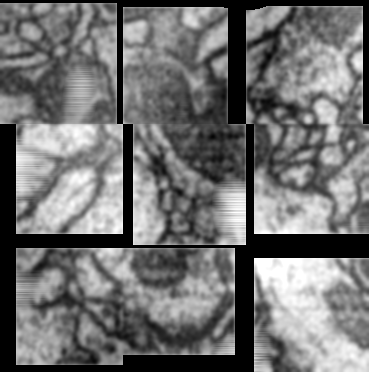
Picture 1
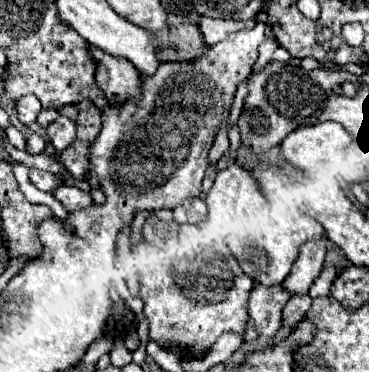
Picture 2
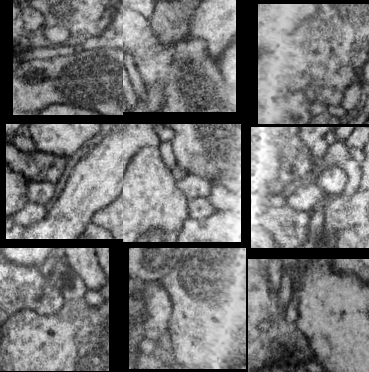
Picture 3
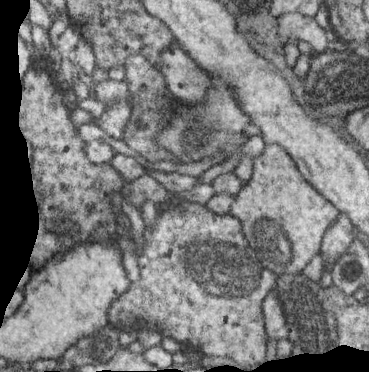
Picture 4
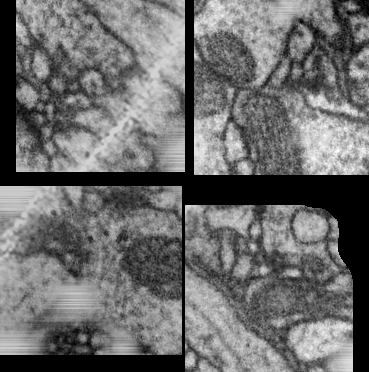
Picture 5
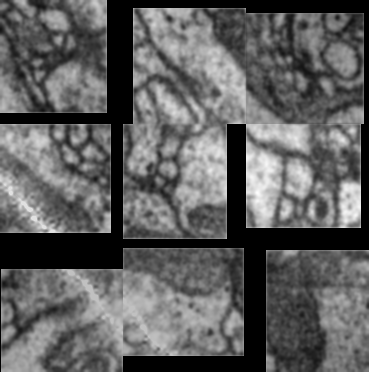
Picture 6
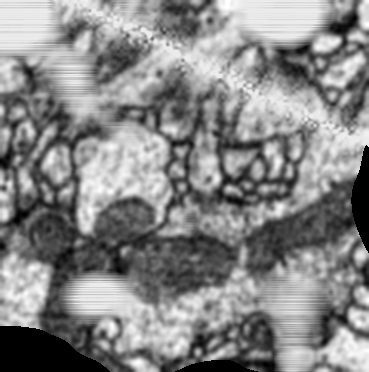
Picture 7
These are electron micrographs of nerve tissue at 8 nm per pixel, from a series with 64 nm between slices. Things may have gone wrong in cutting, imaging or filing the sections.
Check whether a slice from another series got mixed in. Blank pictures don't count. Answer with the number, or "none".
none

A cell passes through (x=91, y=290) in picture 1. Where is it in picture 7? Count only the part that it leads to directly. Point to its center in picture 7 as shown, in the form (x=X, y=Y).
(x=55, y=166)

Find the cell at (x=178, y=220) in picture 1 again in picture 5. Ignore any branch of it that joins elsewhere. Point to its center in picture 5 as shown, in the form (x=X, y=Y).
(x=167, y=200)

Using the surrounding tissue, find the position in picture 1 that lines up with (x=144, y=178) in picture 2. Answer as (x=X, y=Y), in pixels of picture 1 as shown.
(x=224, y=168)

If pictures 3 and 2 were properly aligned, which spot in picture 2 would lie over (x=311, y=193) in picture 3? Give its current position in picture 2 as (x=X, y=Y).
(x=70, y=194)

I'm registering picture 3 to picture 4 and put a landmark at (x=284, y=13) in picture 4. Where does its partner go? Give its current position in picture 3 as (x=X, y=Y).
(x=135, y=9)

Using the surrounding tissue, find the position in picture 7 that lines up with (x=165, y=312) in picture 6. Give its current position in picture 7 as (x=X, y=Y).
(x=175, y=320)

